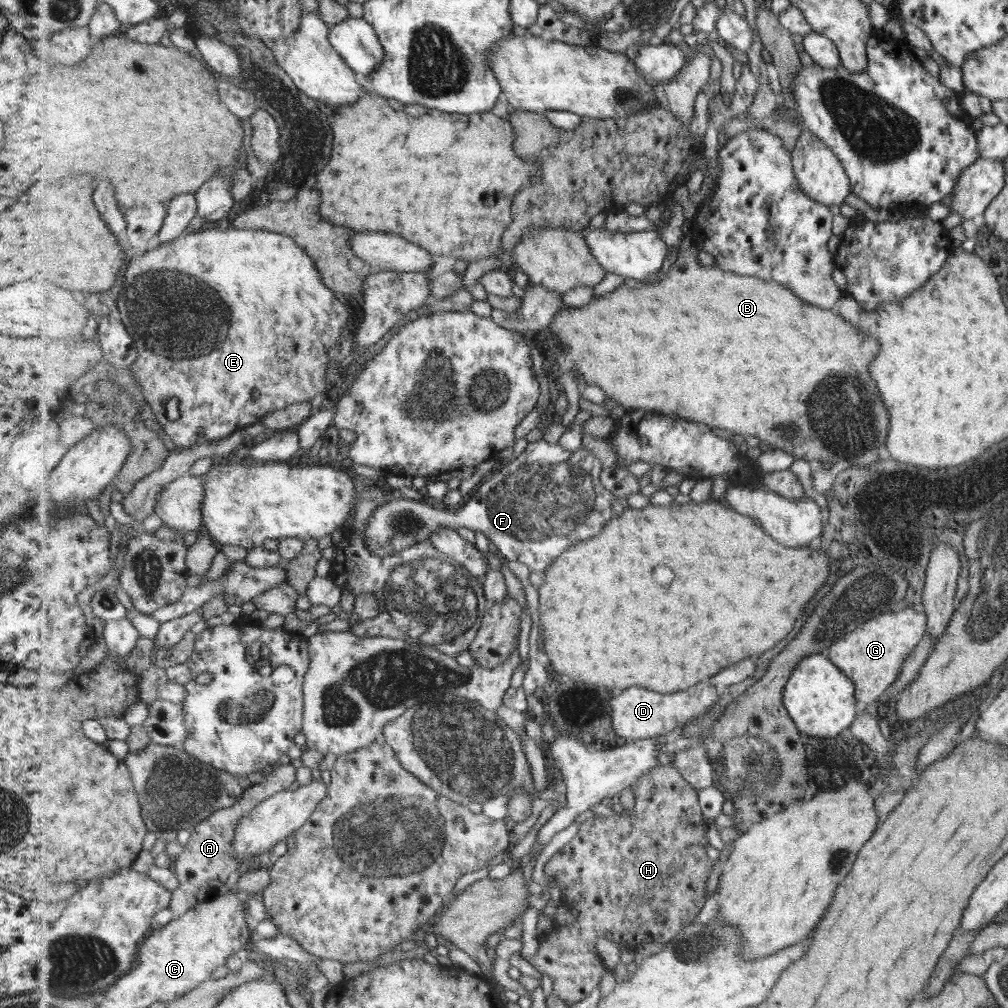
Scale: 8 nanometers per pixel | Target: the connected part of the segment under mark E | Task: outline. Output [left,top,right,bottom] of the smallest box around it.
[116,226,352,448]

